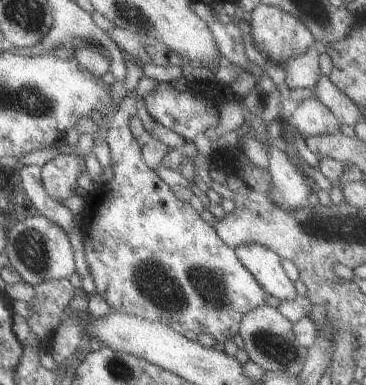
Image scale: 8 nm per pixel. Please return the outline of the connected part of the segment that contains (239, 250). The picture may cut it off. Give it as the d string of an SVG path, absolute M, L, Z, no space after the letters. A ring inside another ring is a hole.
M240 245L240 247L234 248L234 252L238 262L244 267L245 271L248 271L250 277L260 285L260 289L266 295L270 295L278 301L285 302L292 301L296 298L297 294L293 282L282 271L280 265L281 258L278 255L274 255L270 249L260 247L260 245Z

